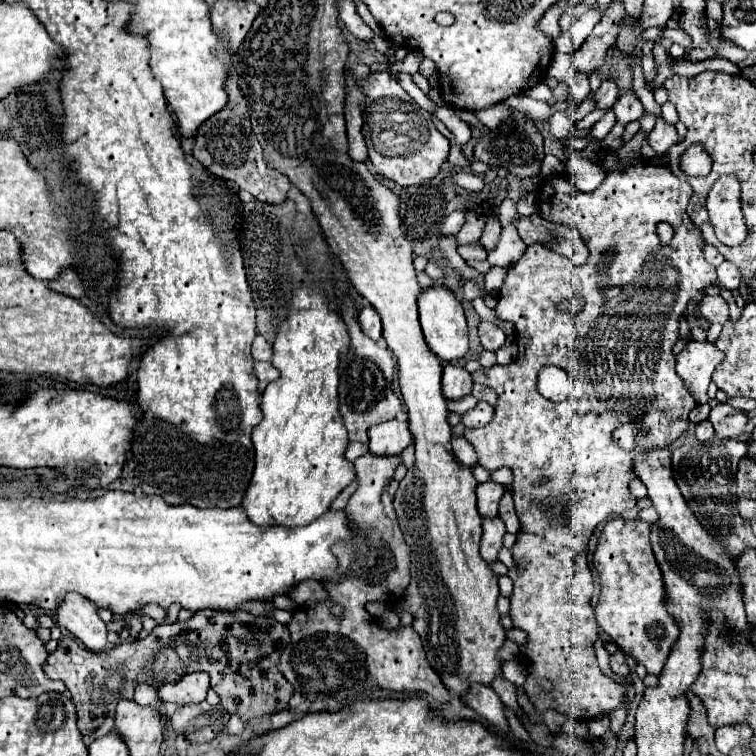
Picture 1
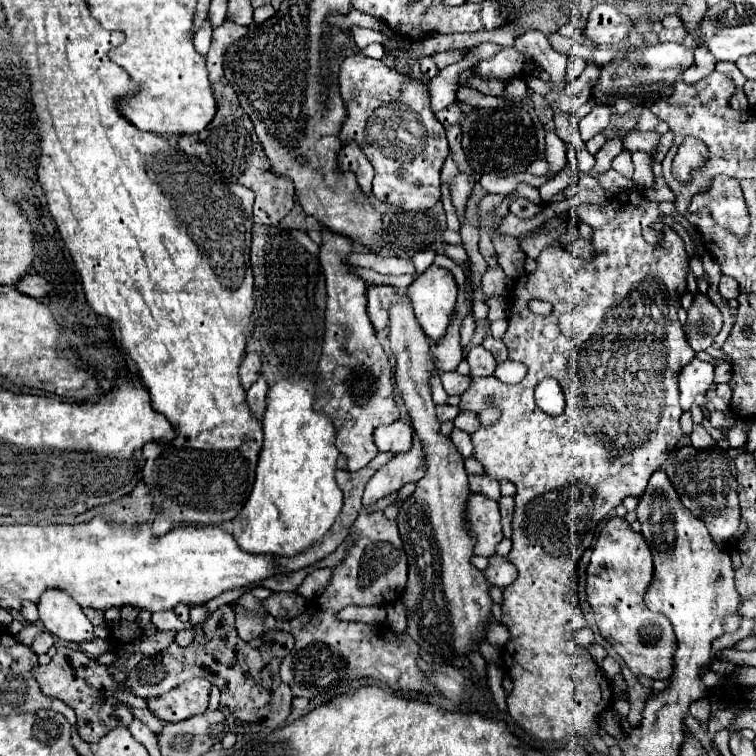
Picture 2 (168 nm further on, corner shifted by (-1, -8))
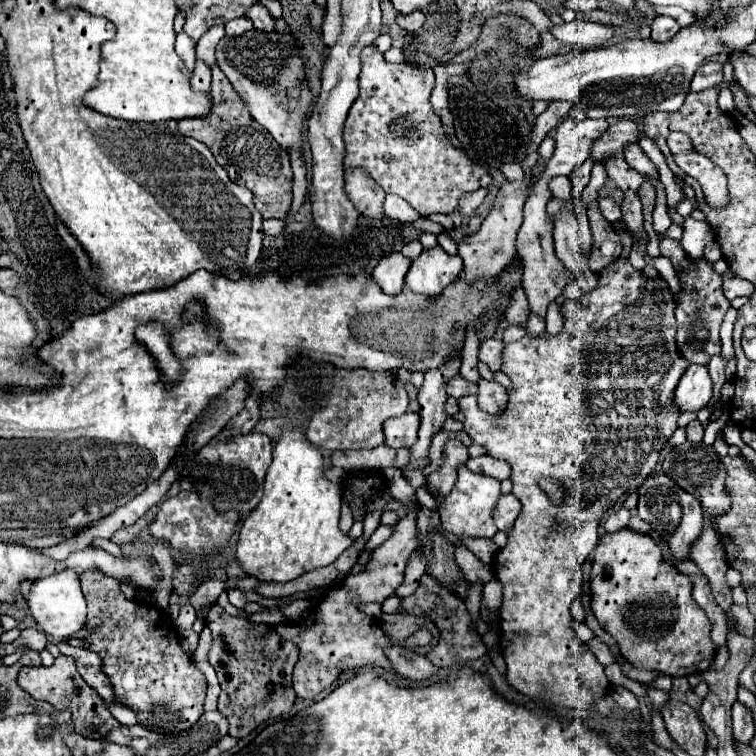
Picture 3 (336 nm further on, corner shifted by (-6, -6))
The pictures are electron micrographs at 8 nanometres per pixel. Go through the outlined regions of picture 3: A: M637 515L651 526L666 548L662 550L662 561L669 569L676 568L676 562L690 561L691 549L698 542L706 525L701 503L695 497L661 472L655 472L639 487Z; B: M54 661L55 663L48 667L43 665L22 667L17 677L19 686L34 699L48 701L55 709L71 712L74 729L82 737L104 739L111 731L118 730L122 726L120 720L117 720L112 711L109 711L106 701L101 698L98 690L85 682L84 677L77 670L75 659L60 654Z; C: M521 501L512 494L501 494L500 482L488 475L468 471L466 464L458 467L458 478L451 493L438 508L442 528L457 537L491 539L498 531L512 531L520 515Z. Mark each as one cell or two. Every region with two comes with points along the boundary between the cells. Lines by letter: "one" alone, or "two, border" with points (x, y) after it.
A: one
B: one
C: two, border (501, 494), (493, 513), (494, 523), (499, 530)

